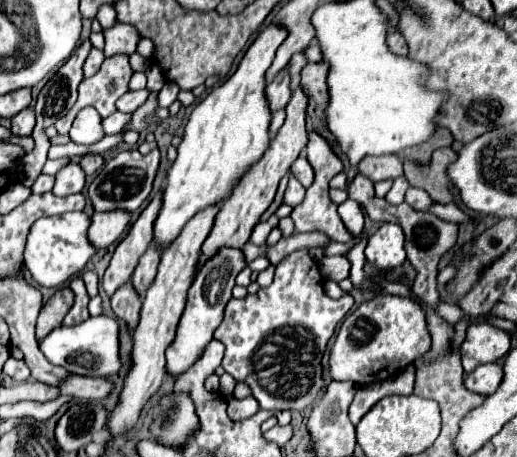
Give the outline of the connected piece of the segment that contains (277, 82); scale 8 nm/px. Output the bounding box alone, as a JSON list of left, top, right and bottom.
[267,65,291,111]

